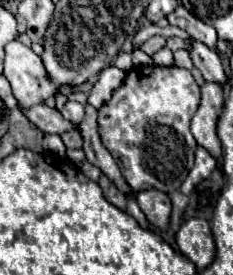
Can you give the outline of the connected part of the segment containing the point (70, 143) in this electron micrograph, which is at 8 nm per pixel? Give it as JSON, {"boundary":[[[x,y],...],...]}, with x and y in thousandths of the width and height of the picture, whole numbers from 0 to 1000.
{"boundary":[[[326,469],[275,484],[266,491],[266,513],[275,513],[283,542],[352,542],[352,491],[335,491]]]}

